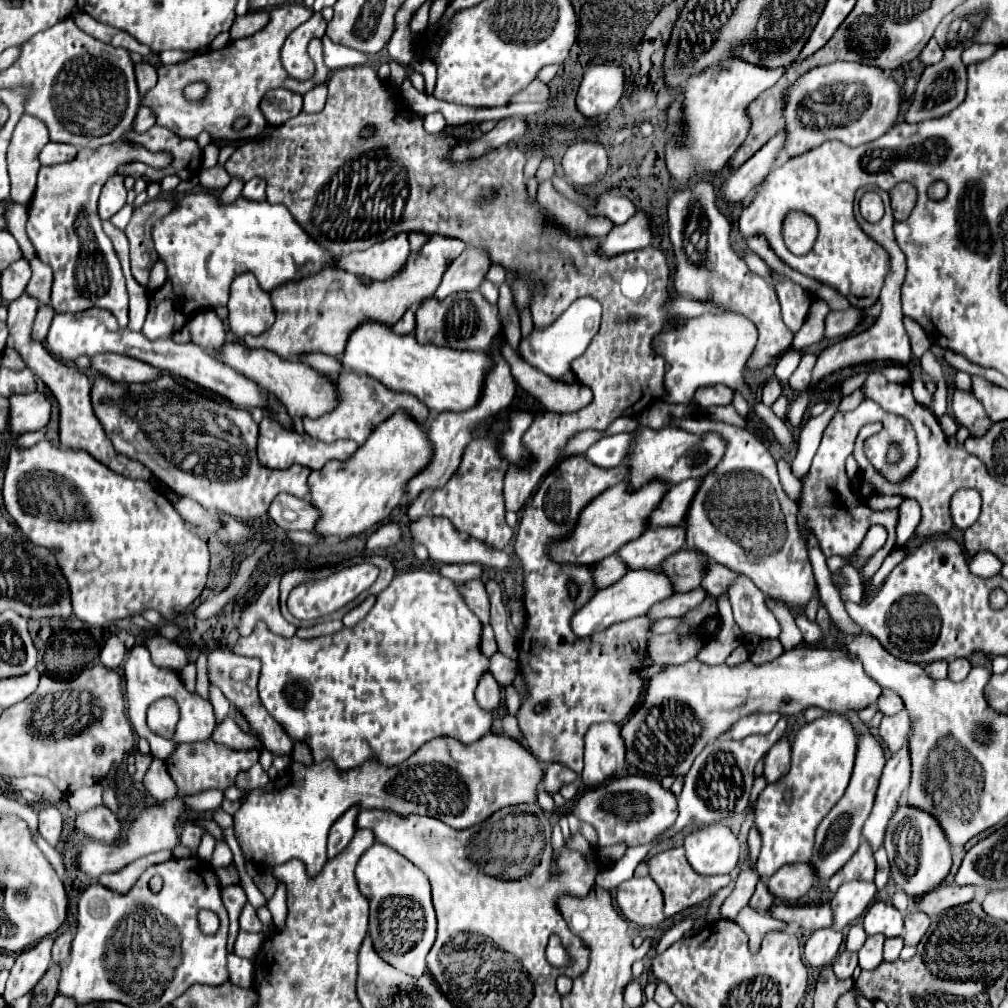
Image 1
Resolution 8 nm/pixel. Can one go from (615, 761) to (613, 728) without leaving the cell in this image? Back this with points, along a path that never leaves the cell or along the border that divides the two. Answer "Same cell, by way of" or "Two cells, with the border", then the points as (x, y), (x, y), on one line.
Same cell, by way of (616, 746)

